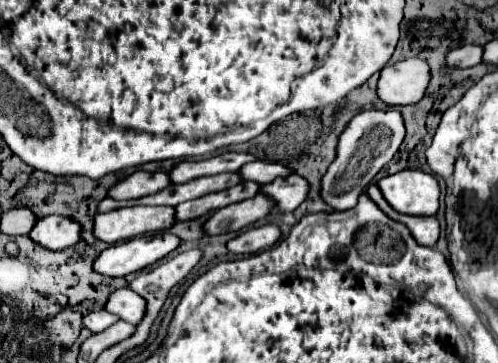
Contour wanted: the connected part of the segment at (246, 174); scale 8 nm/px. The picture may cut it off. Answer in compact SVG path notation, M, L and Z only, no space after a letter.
M255 160L255 162L245 164L237 174L241 176L241 180L253 180L257 184L269 184L269 180L275 180L277 176L287 176L287 174L291 174L291 170L281 166L281 164L275 164L275 162Z

